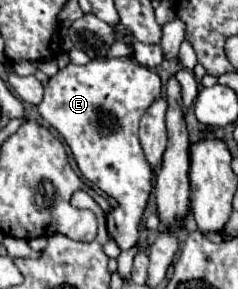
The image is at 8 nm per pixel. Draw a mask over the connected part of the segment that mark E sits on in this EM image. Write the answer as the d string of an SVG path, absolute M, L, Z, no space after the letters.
M128 57L90 61L86 65L68 63L50 77L44 99L38 105L40 115L64 137L82 175L118 201L118 207L106 215L108 233L122 251L138 241L140 217L144 213L150 189L152 167L146 163L138 139L140 117L152 101L160 97L160 77Z

